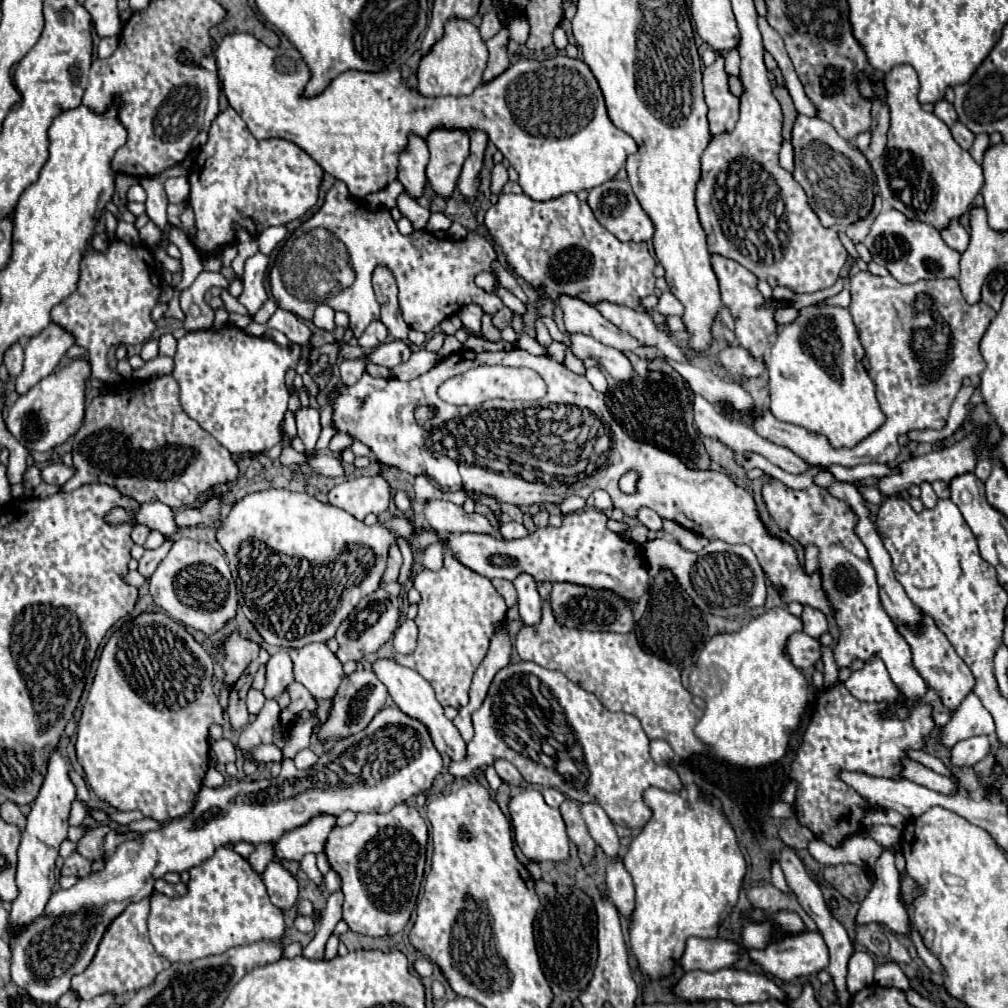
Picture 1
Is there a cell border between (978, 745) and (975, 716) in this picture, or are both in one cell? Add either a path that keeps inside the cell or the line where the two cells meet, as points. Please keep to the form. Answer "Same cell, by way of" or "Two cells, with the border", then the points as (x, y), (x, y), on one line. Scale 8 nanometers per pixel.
Two cells, with the border (952, 748), (961, 740), (966, 740), (967, 738), (972, 738), (973, 736), (991, 735)

